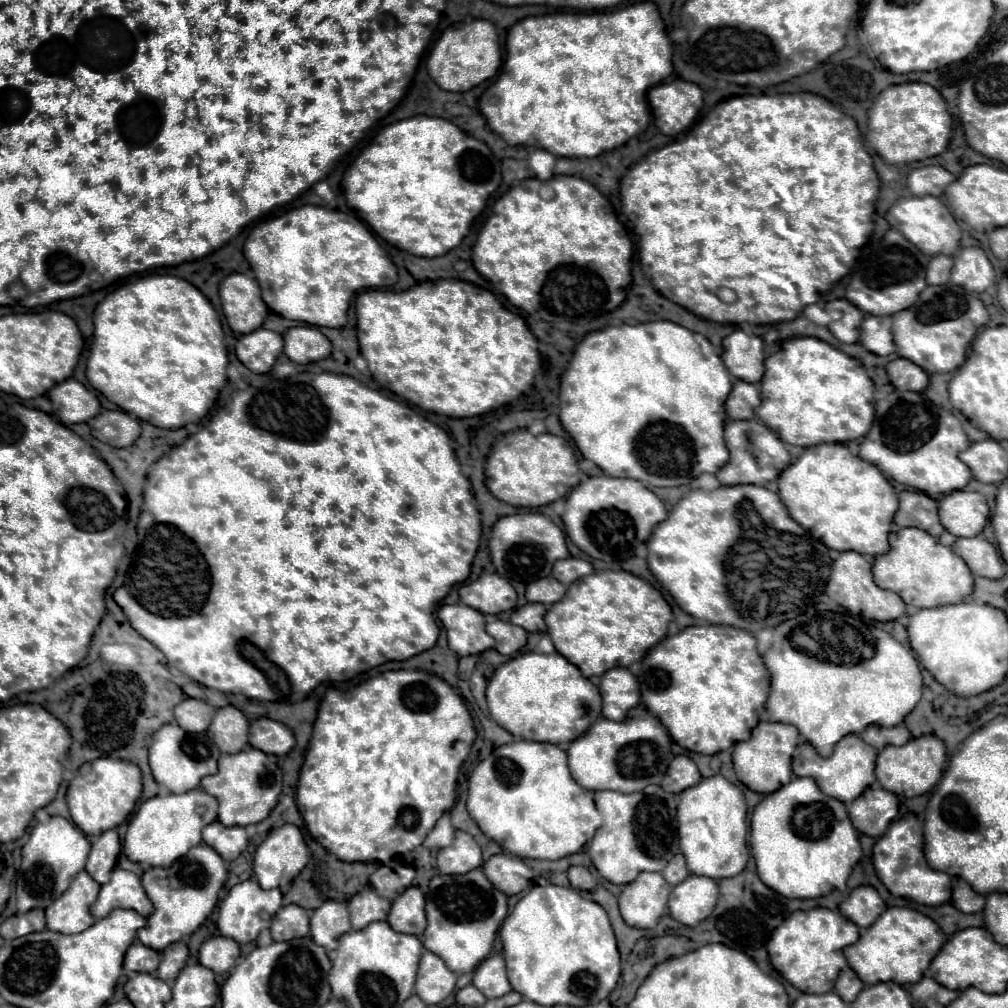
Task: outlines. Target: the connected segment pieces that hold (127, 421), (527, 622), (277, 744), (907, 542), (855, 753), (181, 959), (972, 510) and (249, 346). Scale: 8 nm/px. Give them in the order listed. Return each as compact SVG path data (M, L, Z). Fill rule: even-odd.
M105 410L89 420L89 426L97 440L113 444L115 448L131 446L141 436L141 422L123 410ZM103 428L111 428L111 432L105 432Z
M525 604L511 614L511 624L525 628L527 632L547 632L545 616L547 608L543 604Z
M257 718L251 722L249 744L253 748L259 748L261 752L267 752L273 756L283 756L295 746L295 736L285 724L281 724L277 720Z
M901 528L891 534L891 550L883 556L877 556L873 564L875 582L891 592L903 596L905 604L915 608L937 608L947 604L959 604L963 598L973 592L973 574L955 556L955 552L931 534L919 528Z
M851 734L839 740L833 754L827 758L819 756L809 742L799 744L793 754L793 772L797 776L813 778L823 794L837 798L841 802L853 802L857 796L863 794L865 788L869 788L875 782L875 760L877 760L877 750L867 742L863 742L861 736Z
M175 942L175 944L167 946L163 950L163 962L161 962L159 970L157 970L157 976L161 980L173 982L175 976L183 970L187 956L189 956L189 950L187 950L187 944L185 942Z
M959 490L939 500L939 518L953 536L977 536L989 520L989 506L983 494Z
M259 328L255 332L243 334L237 342L237 358L255 374L267 374L275 364L277 356L283 352L283 336Z

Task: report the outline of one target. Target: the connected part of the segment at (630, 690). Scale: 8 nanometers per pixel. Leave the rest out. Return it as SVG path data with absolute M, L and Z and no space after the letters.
M613 668L605 672L599 684L603 696L603 716L609 720L625 720L627 712L641 700L637 678L627 668Z

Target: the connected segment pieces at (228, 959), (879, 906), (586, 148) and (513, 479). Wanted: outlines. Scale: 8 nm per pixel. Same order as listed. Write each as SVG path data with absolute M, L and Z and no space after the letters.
M213 936L203 942L199 950L199 962L211 968L215 974L229 972L239 958L239 944L227 936Z
M857 886L839 910L859 928L867 928L887 910L887 906L873 886Z
M639 2L625 8L613 8L613 10L599 10L599 12L555 12L545 16L527 16L519 20L507 34L507 58L503 64L503 70L493 86L481 96L481 112L487 118L487 124L491 130L495 130L507 144L523 144L523 146L535 146L535 148L547 148L555 156L565 158L595 158L601 152L613 150L621 144L625 144L631 136L637 132L643 132L649 124L651 112L647 104L647 90L655 84L661 84L665 78L671 76L673 64L671 64L671 40L667 38L665 24L661 20L659 8L655 2Z
M515 430L503 434L489 458L485 468L485 484L493 496L513 506L523 508L539 508L551 504L563 496L571 488L579 484L579 466L575 460L575 450L565 438L555 434L531 434L529 430Z

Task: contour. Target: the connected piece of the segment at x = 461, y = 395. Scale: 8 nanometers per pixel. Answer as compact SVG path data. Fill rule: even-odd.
M425 280L403 292L361 292L355 302L357 338L379 386L427 412L451 418L479 416L517 400L541 370L537 338L519 314L507 310L493 292L463 280Z

